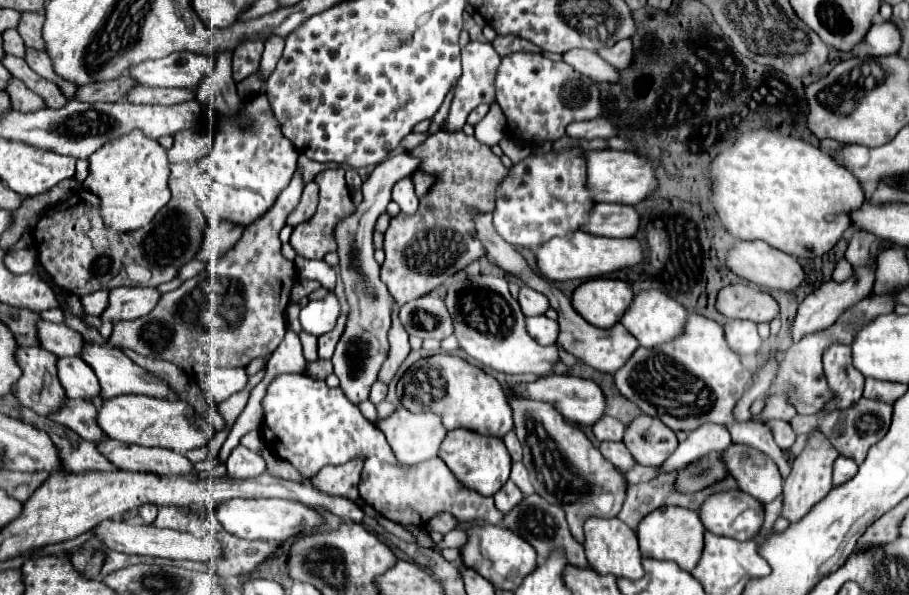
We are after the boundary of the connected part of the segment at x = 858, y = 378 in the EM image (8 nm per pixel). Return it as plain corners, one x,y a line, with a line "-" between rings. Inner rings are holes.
834,343
824,351
824,373
830,381
830,389
834,389
838,401
834,405
826,405
826,409
848,407
858,403
862,397
864,377
850,365
850,347
842,343

